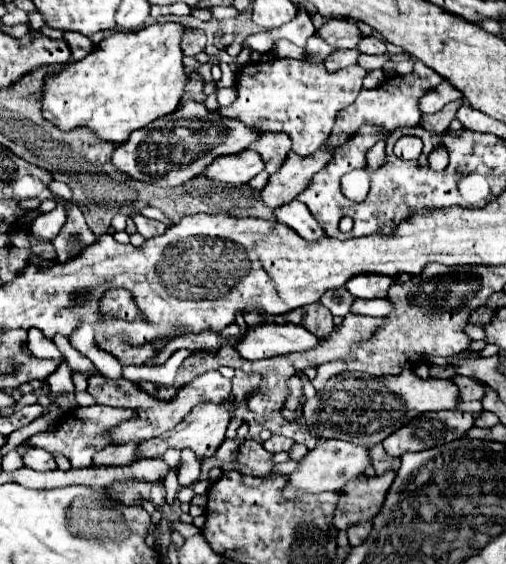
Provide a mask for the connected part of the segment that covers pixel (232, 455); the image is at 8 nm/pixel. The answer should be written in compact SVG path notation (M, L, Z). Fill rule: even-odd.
M244 422L240 428L238 428L238 434L234 440L224 440L224 444L216 450L216 458L220 460L236 460L238 458L238 446L244 442L246 434L248 434L249 425L247 422Z

